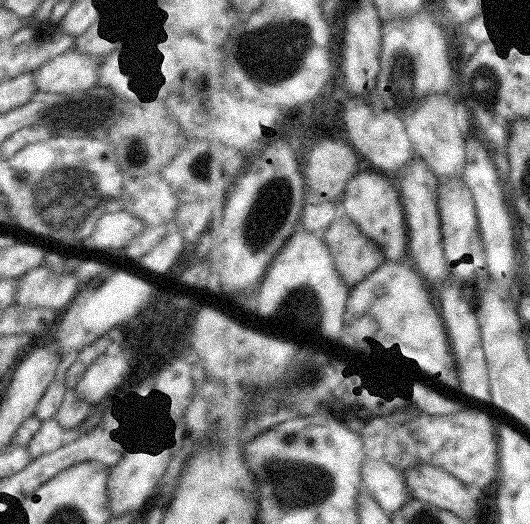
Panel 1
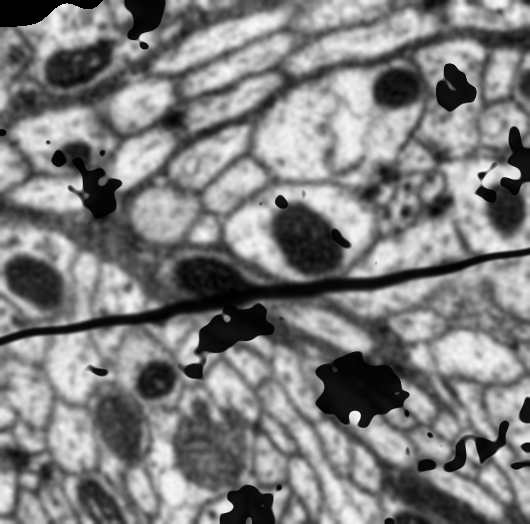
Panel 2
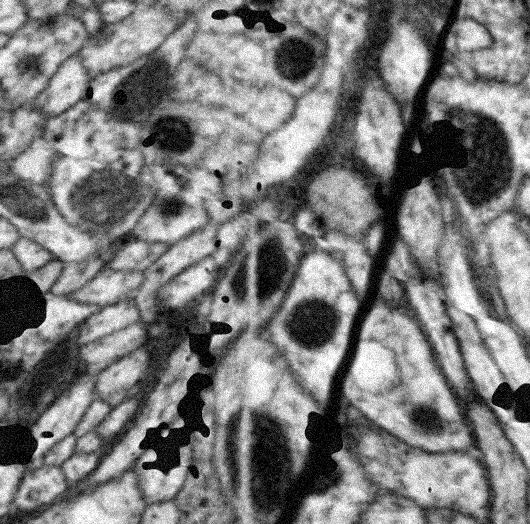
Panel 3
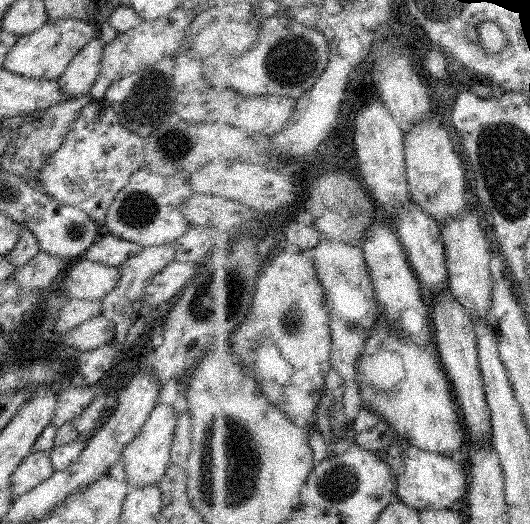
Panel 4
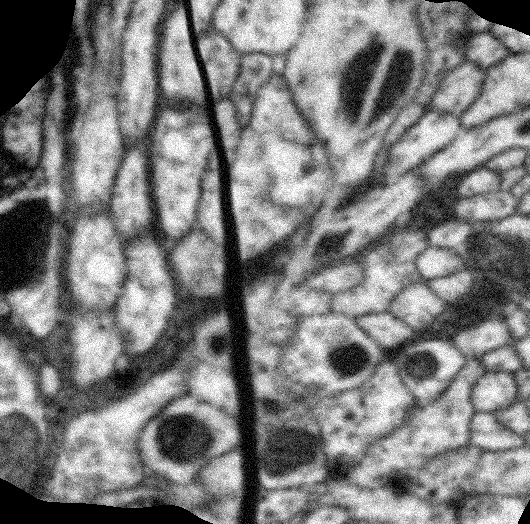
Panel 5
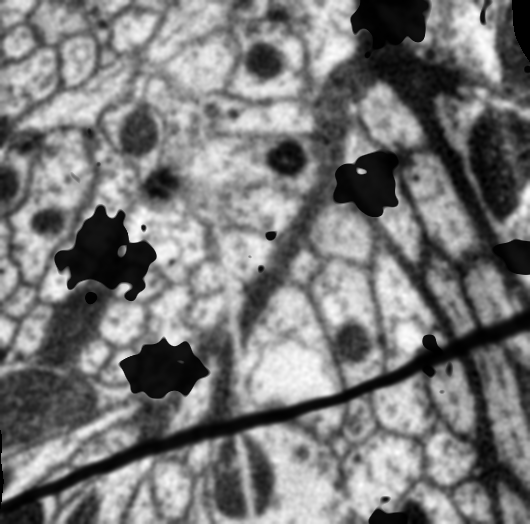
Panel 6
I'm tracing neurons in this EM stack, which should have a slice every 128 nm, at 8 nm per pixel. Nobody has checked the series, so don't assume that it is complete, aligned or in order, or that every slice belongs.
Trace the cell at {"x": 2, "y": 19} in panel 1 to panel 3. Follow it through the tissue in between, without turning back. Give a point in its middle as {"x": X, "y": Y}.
{"x": 42, "y": 3}

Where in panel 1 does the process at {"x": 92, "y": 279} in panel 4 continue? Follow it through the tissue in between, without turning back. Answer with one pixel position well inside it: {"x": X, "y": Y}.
{"x": 19, "y": 259}

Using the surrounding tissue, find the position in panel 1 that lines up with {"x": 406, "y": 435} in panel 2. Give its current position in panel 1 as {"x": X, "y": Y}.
{"x": 67, "y": 370}

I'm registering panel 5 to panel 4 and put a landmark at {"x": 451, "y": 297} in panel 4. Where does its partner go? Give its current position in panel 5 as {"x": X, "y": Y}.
{"x": 121, "y": 157}

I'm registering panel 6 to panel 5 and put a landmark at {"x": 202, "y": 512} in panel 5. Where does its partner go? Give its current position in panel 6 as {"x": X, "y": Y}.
{"x": 211, "y": 6}

